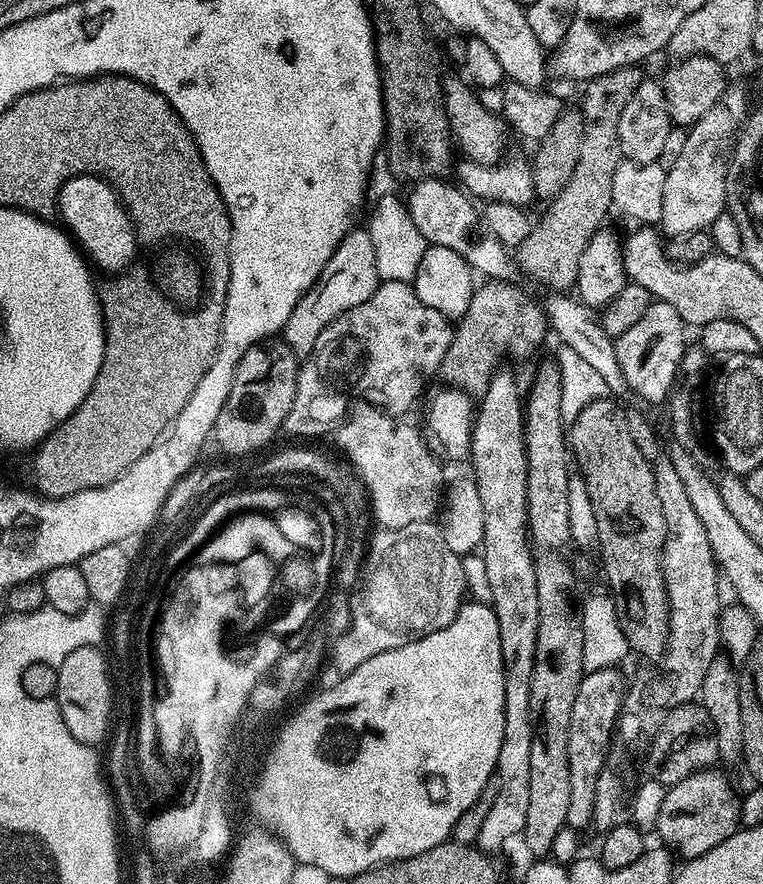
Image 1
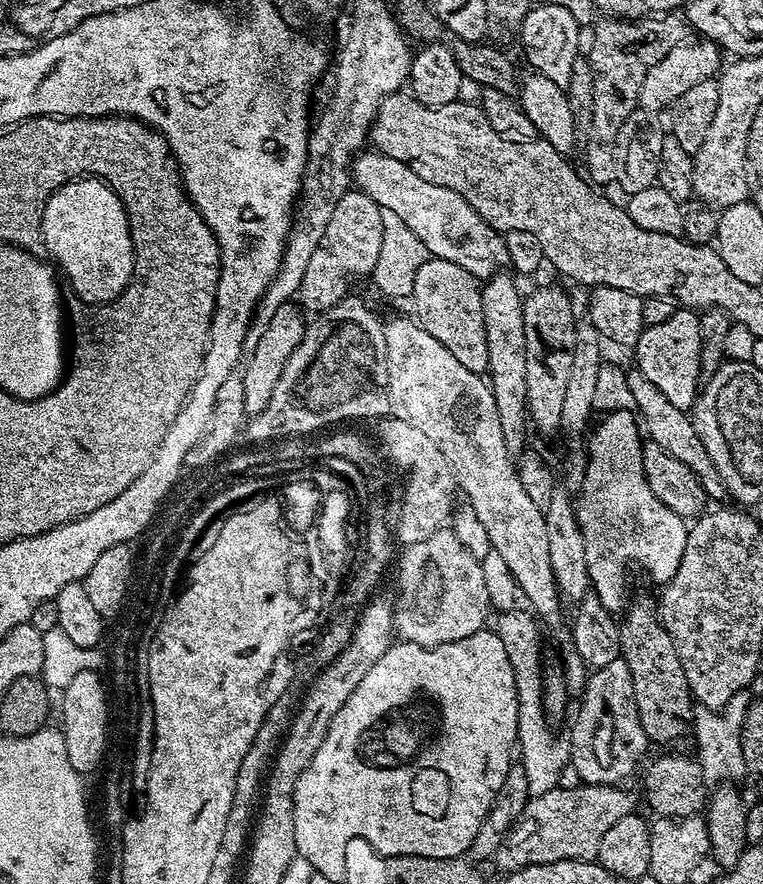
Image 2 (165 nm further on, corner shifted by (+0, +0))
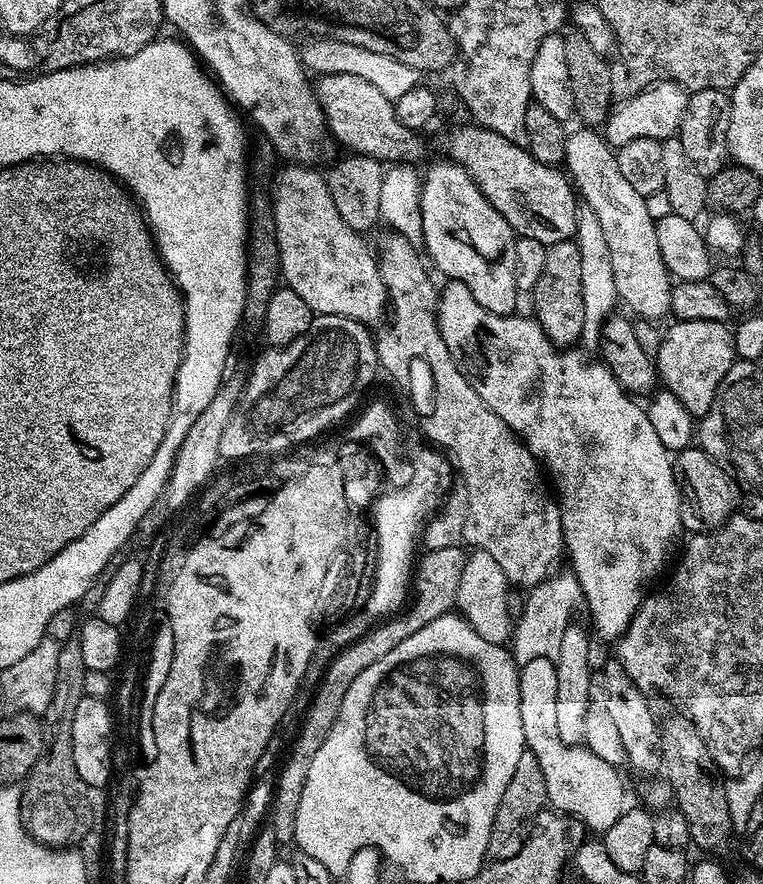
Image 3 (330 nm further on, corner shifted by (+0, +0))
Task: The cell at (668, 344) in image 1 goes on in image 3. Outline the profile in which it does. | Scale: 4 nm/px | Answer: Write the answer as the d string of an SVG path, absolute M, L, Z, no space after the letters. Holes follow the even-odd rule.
M676 320L669 326L668 333L665 331L661 335L660 340L661 345L658 346L658 354L655 358L656 375L659 383L667 391L672 392L675 398L678 398L678 401L693 418L704 417L714 402L714 394L718 390L718 386L726 378L726 370L730 370L730 366L735 364L738 359L732 341L732 328L727 323L719 324L718 322L706 322L705 320L699 320L698 322Z

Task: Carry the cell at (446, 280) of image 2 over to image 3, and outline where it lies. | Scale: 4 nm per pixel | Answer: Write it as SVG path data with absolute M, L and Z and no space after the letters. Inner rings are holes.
M448 280L445 285L445 288L439 289L436 301L436 321L438 322L438 330L442 334L442 342L446 342L446 350L450 350L450 354L462 370L462 374L470 382L470 386L474 386L478 398L482 398L482 402L486 402L486 406L490 406L490 410L494 410L494 414L498 414L498 418L502 418L502 422L506 422L506 426L510 426L510 430L523 440L524 445L530 449L532 455L546 469L547 475L549 477L552 475L556 479L554 492L560 505L560 525L564 531L566 560L567 563L572 563L569 564L570 571L576 575L576 581L586 608L588 604L588 616L592 619L593 629L591 628L591 631L593 633L596 631L604 640L615 642L628 629L634 614L644 603L644 597L649 595L650 589L653 587L652 579L663 570L664 563L668 560L668 551L672 548L672 539L675 538L676 531L681 531L682 528L680 489L676 487L676 475L672 472L673 457L651 426L647 411L636 405L639 403L624 391L623 386L613 378L611 370L605 364L602 362L591 364L588 361L591 359L583 351L557 348L555 344L548 341L542 326L536 323L535 319L528 317L527 320L526 317L520 316L521 314L499 316L482 306L478 306L478 302L474 302L474 294L470 294L470 290L462 282Z

